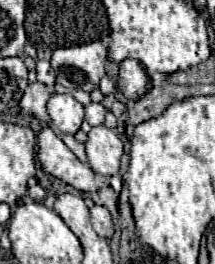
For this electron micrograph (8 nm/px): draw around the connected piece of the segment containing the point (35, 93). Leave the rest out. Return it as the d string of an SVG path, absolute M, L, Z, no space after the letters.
M30 83L20 99L20 111L24 115L34 115L36 119L48 123L48 111L46 111L46 103L50 99L52 93L56 93L58 87L48 87L42 83Z

